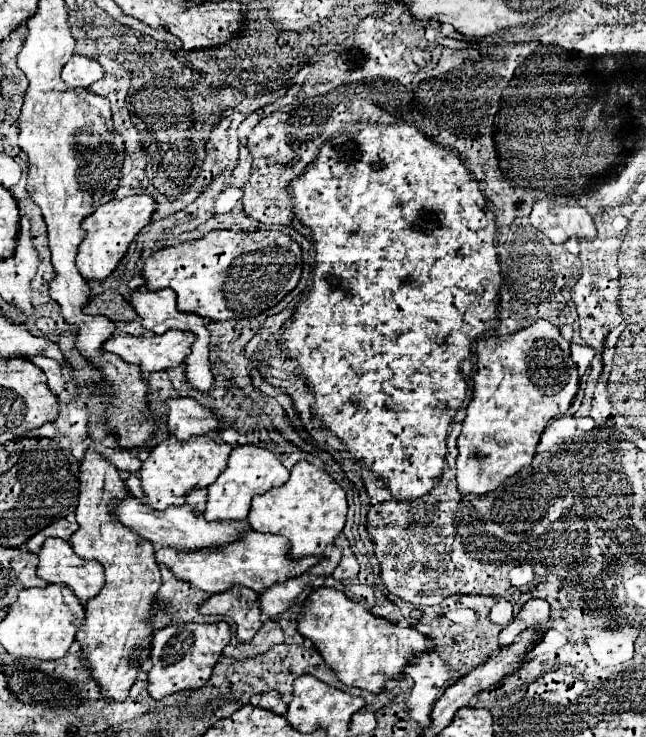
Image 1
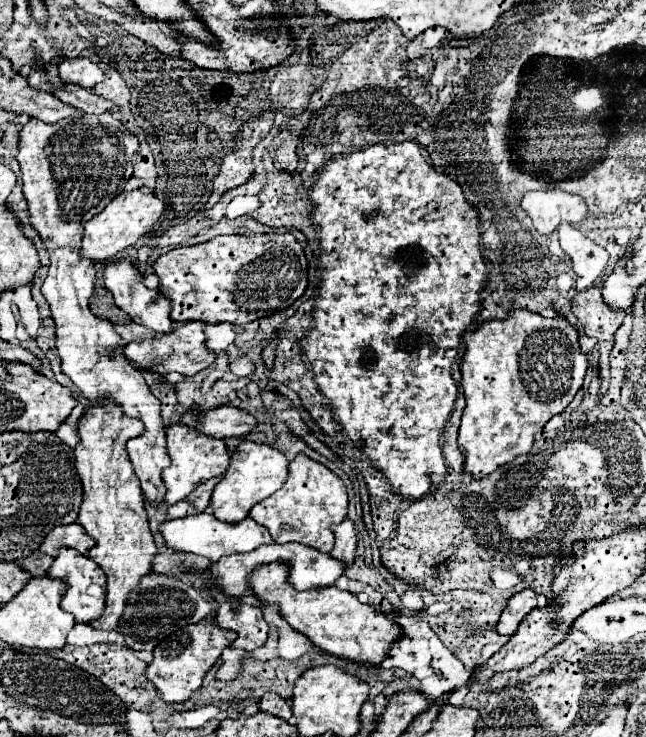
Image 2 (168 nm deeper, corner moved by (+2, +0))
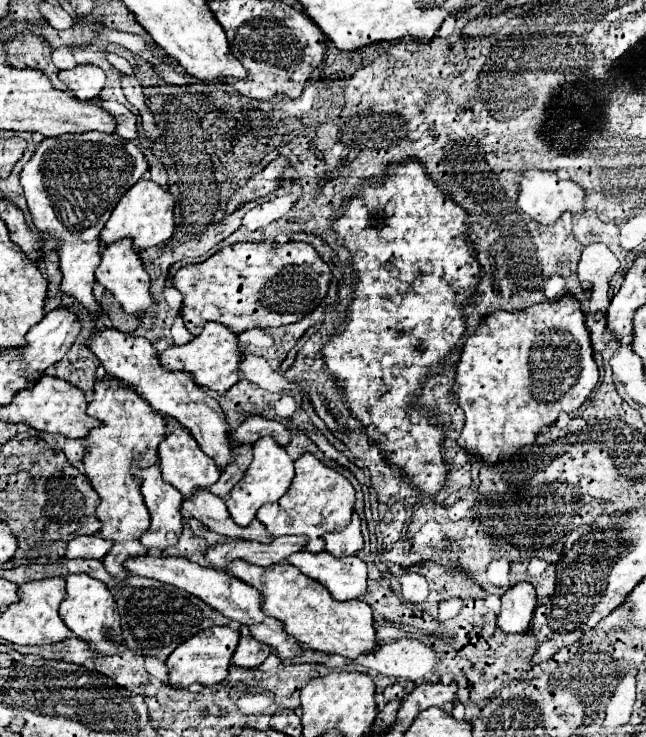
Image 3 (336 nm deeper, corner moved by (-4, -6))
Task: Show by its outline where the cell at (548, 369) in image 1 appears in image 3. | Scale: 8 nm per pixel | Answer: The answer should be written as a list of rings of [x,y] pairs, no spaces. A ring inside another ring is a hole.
[[[564,296],[560,298],[558,302],[552,302],[552,304],[536,304],[532,308],[526,308],[526,310],[520,310],[520,312],[506,312],[506,310],[496,310],[492,314],[488,314],[484,318],[484,322],[478,326],[478,330],[466,340],[464,348],[462,348],[462,356],[460,356],[460,362],[456,366],[456,384],[458,384],[458,404],[462,406],[464,414],[466,414],[466,426],[458,438],[458,446],[464,448],[468,454],[472,456],[480,456],[484,462],[488,464],[498,464],[502,460],[506,460],[508,456],[516,454],[522,446],[526,444],[534,444],[540,430],[544,426],[552,426],[558,418],[558,414],[566,412],[566,414],[574,414],[582,402],[588,398],[588,394],[594,390],[594,386],[598,384],[598,366],[594,362],[594,356],[592,356],[592,344],[590,344],[590,336],[588,336],[588,330],[584,326],[584,314],[580,310],[580,304],[576,298],[572,296]]]

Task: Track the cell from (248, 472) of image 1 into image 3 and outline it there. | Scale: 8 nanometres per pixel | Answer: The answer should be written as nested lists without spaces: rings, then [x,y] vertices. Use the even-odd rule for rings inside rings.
[[[260,438],[258,442],[254,442],[254,458],[252,458],[248,470],[244,472],[242,480],[232,488],[232,492],[226,500],[232,520],[238,526],[248,526],[256,518],[256,512],[260,506],[264,506],[268,502],[276,502],[278,498],[282,498],[288,492],[292,478],[294,478],[294,462],[290,460],[290,456],[286,454],[286,450],[282,446],[278,446],[270,438]]]

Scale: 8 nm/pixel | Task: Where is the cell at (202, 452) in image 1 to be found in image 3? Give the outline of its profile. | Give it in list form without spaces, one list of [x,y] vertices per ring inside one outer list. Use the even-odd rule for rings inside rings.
[[[178,428],[172,434],[168,434],[160,446],[158,446],[158,456],[160,456],[160,466],[162,466],[162,478],[178,488],[184,498],[194,496],[196,490],[200,488],[210,488],[218,478],[220,478],[220,468],[214,464],[210,456],[206,456],[194,436],[186,428]]]

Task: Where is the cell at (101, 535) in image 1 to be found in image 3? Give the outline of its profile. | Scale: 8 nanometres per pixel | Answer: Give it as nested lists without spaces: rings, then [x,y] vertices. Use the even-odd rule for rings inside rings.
[[[102,380],[96,382],[94,400],[88,404],[86,414],[102,422],[102,426],[92,428],[84,438],[86,454],[82,460],[84,474],[100,496],[96,518],[100,520],[102,528],[98,534],[114,542],[110,552],[102,558],[102,564],[114,580],[126,580],[132,574],[124,568],[124,562],[128,558],[148,554],[148,548],[140,542],[140,536],[150,528],[150,514],[140,494],[140,478],[132,476],[130,464],[138,454],[142,454],[144,466],[156,464],[158,444],[166,436],[166,422],[158,412],[152,410],[148,402],[136,402],[136,392],[120,380],[116,380],[116,384],[104,384]]]

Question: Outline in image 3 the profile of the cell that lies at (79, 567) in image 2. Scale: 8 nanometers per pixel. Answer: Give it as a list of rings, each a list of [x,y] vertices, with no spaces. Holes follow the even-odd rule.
[[[70,574],[66,578],[66,598],[60,604],[60,616],[66,626],[82,640],[90,644],[102,656],[116,654],[118,644],[122,644],[122,630],[120,630],[120,614],[116,610],[116,600],[108,586],[88,574]]]

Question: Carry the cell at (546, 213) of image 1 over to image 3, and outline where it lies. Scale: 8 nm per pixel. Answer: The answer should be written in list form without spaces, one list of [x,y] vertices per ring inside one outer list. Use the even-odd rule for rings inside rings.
[[[528,168],[524,178],[520,180],[520,190],[518,190],[520,210],[544,226],[550,226],[556,220],[560,220],[560,216],[564,212],[582,214],[584,212],[584,198],[586,198],[586,194],[578,184],[574,184],[570,180],[560,180],[556,174],[544,172],[538,168]]]

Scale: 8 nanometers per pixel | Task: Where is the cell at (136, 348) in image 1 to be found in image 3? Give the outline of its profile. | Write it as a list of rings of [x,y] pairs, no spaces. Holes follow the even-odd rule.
[[[206,322],[200,336],[192,338],[188,344],[182,346],[170,346],[162,352],[160,360],[162,366],[168,370],[186,370],[194,376],[194,382],[200,386],[206,386],[210,390],[216,390],[218,394],[224,394],[232,384],[238,382],[238,362],[240,362],[242,348],[238,346],[236,334],[224,328],[218,322]]]

